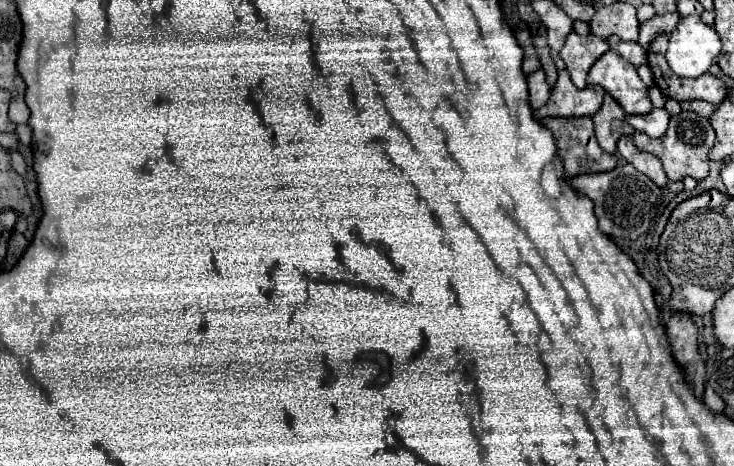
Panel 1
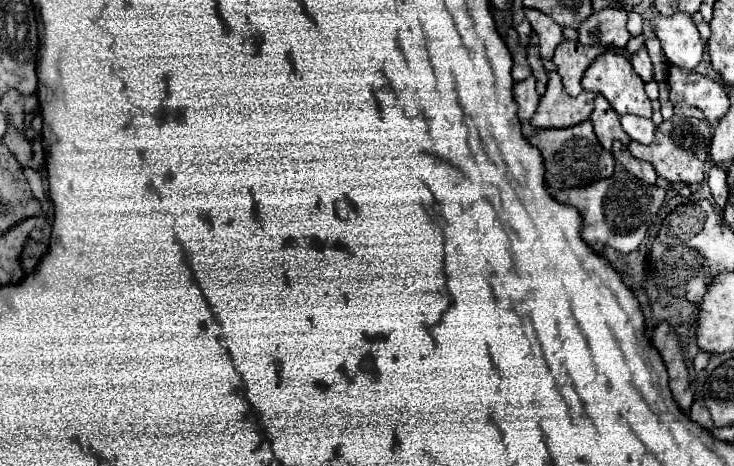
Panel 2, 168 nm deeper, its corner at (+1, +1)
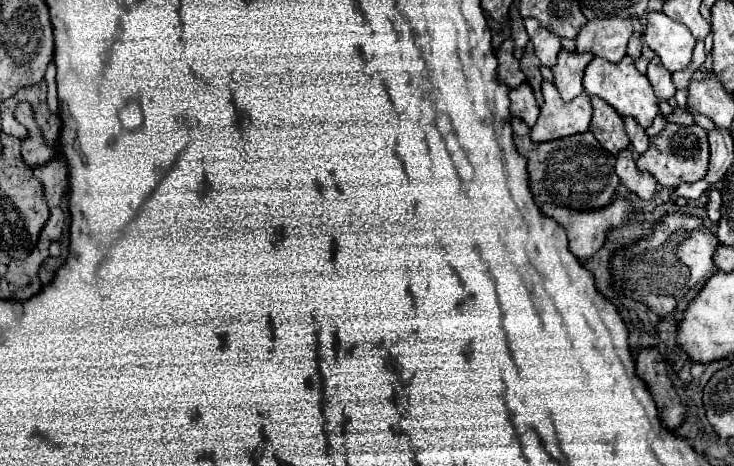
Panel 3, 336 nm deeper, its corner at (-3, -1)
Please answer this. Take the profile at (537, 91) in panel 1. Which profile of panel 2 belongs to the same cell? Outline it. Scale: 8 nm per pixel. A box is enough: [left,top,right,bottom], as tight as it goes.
[513,76,539,120]

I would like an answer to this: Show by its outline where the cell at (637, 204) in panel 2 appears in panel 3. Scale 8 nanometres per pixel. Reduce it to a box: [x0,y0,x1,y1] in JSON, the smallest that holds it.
[541,196,637,260]

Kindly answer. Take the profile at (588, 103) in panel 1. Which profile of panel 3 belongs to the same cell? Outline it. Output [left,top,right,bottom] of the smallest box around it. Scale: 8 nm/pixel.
[531,80,593,142]

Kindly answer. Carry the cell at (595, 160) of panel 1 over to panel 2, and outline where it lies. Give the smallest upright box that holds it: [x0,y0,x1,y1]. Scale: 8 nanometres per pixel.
[521,120,615,190]

